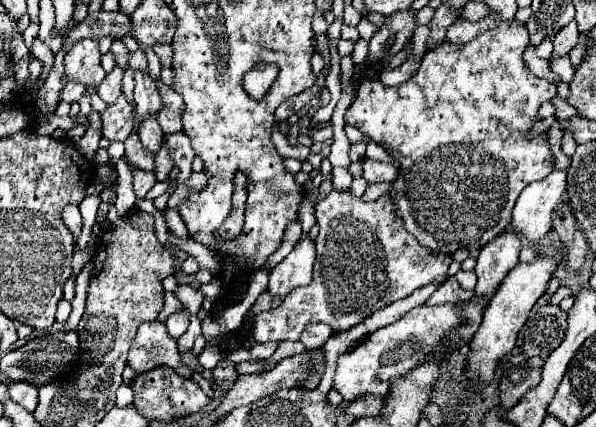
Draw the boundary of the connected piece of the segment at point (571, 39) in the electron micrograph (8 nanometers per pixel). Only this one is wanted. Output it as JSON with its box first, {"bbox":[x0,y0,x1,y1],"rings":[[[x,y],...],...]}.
{"bbox":[554,22,578,56],"rings":[[[576,22],[568,24],[566,28],[562,28],[556,36],[554,36],[554,54],[556,56],[566,56],[578,42],[578,28]]]}

